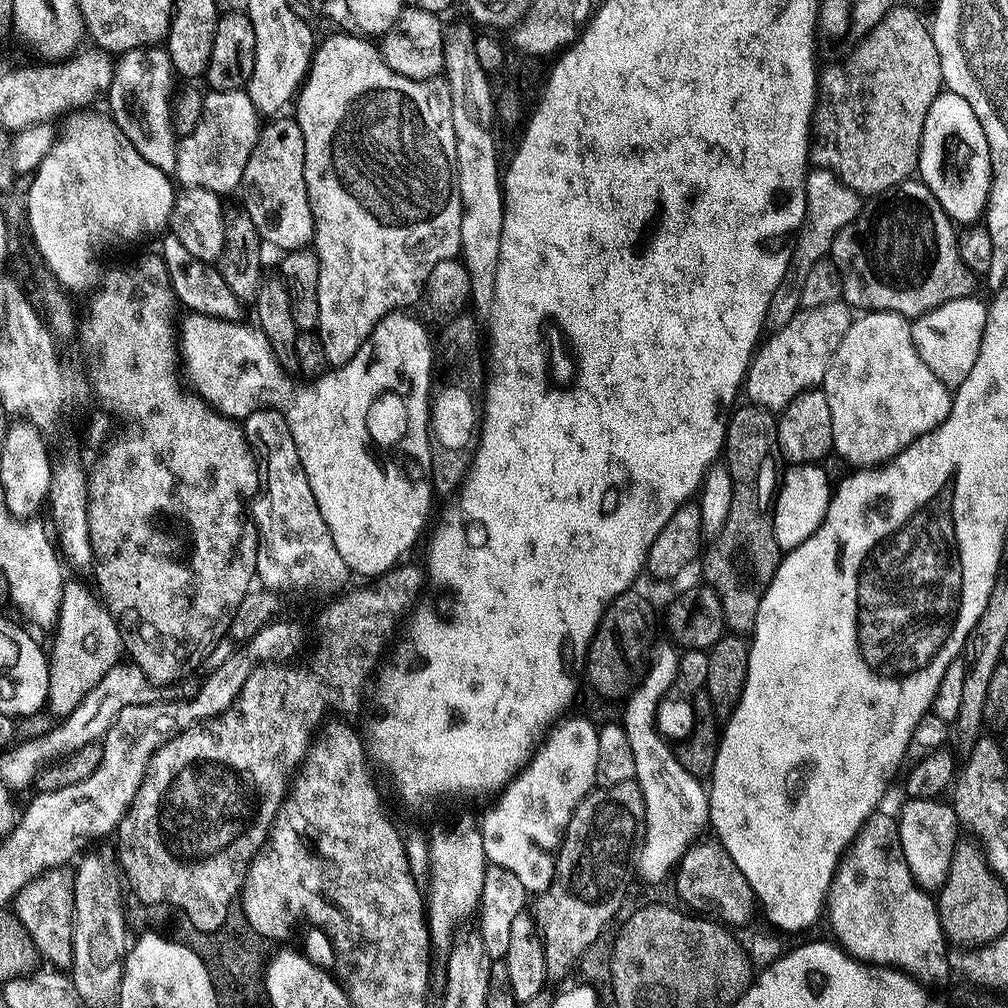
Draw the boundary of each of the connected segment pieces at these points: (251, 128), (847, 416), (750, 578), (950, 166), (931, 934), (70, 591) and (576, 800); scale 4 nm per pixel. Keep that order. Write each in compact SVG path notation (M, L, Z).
M244 90L209 91L203 97L203 112L200 120L188 136L179 137L176 145L175 179L181 180L184 188L205 188L217 194L235 193L240 186L240 179L246 170L246 162L260 137L262 117L257 112L254 102Z
M865 312L853 319L852 325L849 326L842 338L842 342L834 350L834 356L830 362L830 366L826 370L826 378L822 385L822 391L826 394L826 398L830 402L830 422L834 422L834 442L832 446L835 455L840 455L846 463L852 464L848 466L856 470L879 466L892 460L903 448L910 446L910 442L914 442L922 434L934 430L950 414L950 406L952 405L953 398L953 393L936 377L934 370L930 370L930 366L926 366L926 362L922 362L922 358L912 341L912 325L909 317L899 316L896 312Z
M751 402L745 405L729 415L728 427L724 430L723 455L728 456L726 469L733 484L730 510L721 534L707 545L702 556L704 576L712 583L709 584L711 591L720 596L725 625L736 634L751 633L756 627L758 606L782 559L772 525L772 510L778 491L777 417Z
M947 90L934 98L922 126L918 176L939 201L949 220L960 225L968 224L979 216L981 219L992 188L990 146L986 142L982 122L978 122L978 114L974 114L966 98L958 98L958 94Z
M869 818L864 823L864 827L836 865L836 875L832 877L832 884L828 888L826 920L828 916L829 922L832 923L832 932L836 935L835 943L853 959L860 960L863 964L875 964L905 972L925 986L940 984L947 978L948 968L950 972L950 956L948 960L949 945L940 925L936 901L914 882L910 866L906 866L902 846L899 842L893 842L893 825L891 828L876 819Z
M69 579L62 590L60 617L54 629L56 637L52 640L52 652L48 656L48 702L47 711L52 711L56 718L68 717L76 706L93 690L103 676L116 664L121 663L125 655L124 639L120 633L120 625L113 619L111 612L98 599L97 593L92 592L84 584Z
M576 716L573 720L564 718L559 721L545 735L544 745L537 747L532 753L532 759L525 764L519 772L516 773L515 777L507 781L506 787L499 793L500 801L489 810L484 816L484 824L479 825L480 834L482 836L482 844L485 846L485 858L488 864L497 864L502 866L506 870L510 870L510 874L514 874L518 877L518 882L522 882L522 886L529 894L539 894L546 890L546 886L550 886L550 882L554 878L554 872L552 872L552 851L559 846L560 840L565 839L564 831L566 826L570 822L571 815L574 814L575 807L578 806L584 798L590 795L593 791L594 785L596 784L596 763L598 762L598 728L594 723L591 724L588 720L583 720L582 717Z

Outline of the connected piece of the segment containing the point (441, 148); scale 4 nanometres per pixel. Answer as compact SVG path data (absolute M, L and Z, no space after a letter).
M363 35L328 36L319 41L313 51L312 62L307 77L294 100L294 119L302 130L304 139L304 173L306 174L306 190L314 222L314 251L320 259L318 274L318 325L320 341L326 350L326 358L332 368L341 368L370 338L374 326L383 316L391 312L408 310L411 304L416 304L425 295L430 270L438 266L438 262L454 260L460 256L462 242L462 202L456 181L456 139L454 138L454 123L451 118L451 94L447 90L440 92L426 80L412 80L409 76L390 70L390 66L380 55L380 49L371 39Z

